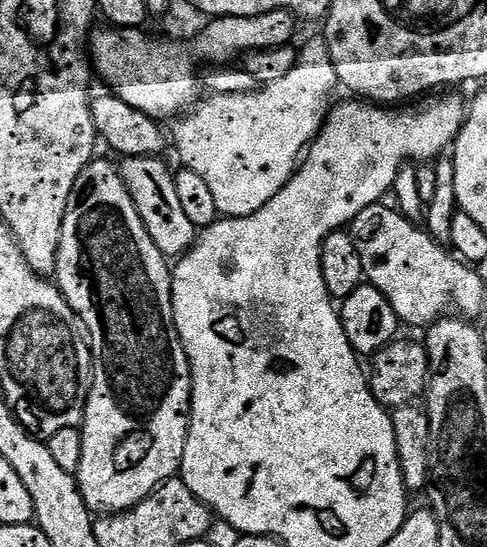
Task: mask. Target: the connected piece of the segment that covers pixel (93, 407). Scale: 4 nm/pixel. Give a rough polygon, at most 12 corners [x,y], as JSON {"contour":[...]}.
{"contour":[[93,159],[54,283],[86,322],[89,512],[180,471],[192,367],[172,268]]}

